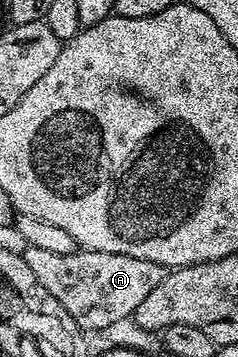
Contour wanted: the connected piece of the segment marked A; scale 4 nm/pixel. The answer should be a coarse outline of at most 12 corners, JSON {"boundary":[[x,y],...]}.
{"boundary":[[26,247],[84,330],[132,319],[168,269],[129,254]]}

